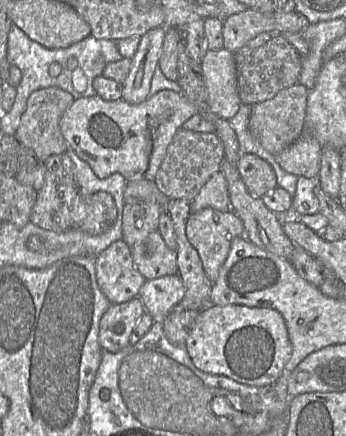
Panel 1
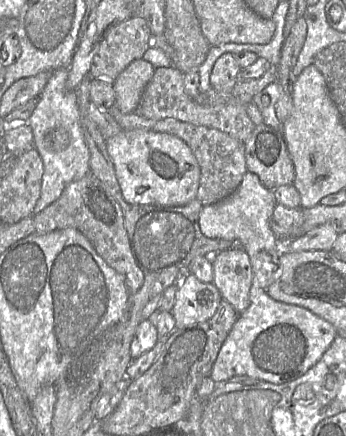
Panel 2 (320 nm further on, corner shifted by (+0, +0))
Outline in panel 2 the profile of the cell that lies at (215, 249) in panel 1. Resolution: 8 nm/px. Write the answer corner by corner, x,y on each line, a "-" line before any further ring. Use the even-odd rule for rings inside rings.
233,247
214,255
213,283
222,298
243,313
250,305
249,292
253,281
252,264
248,254
241,247

